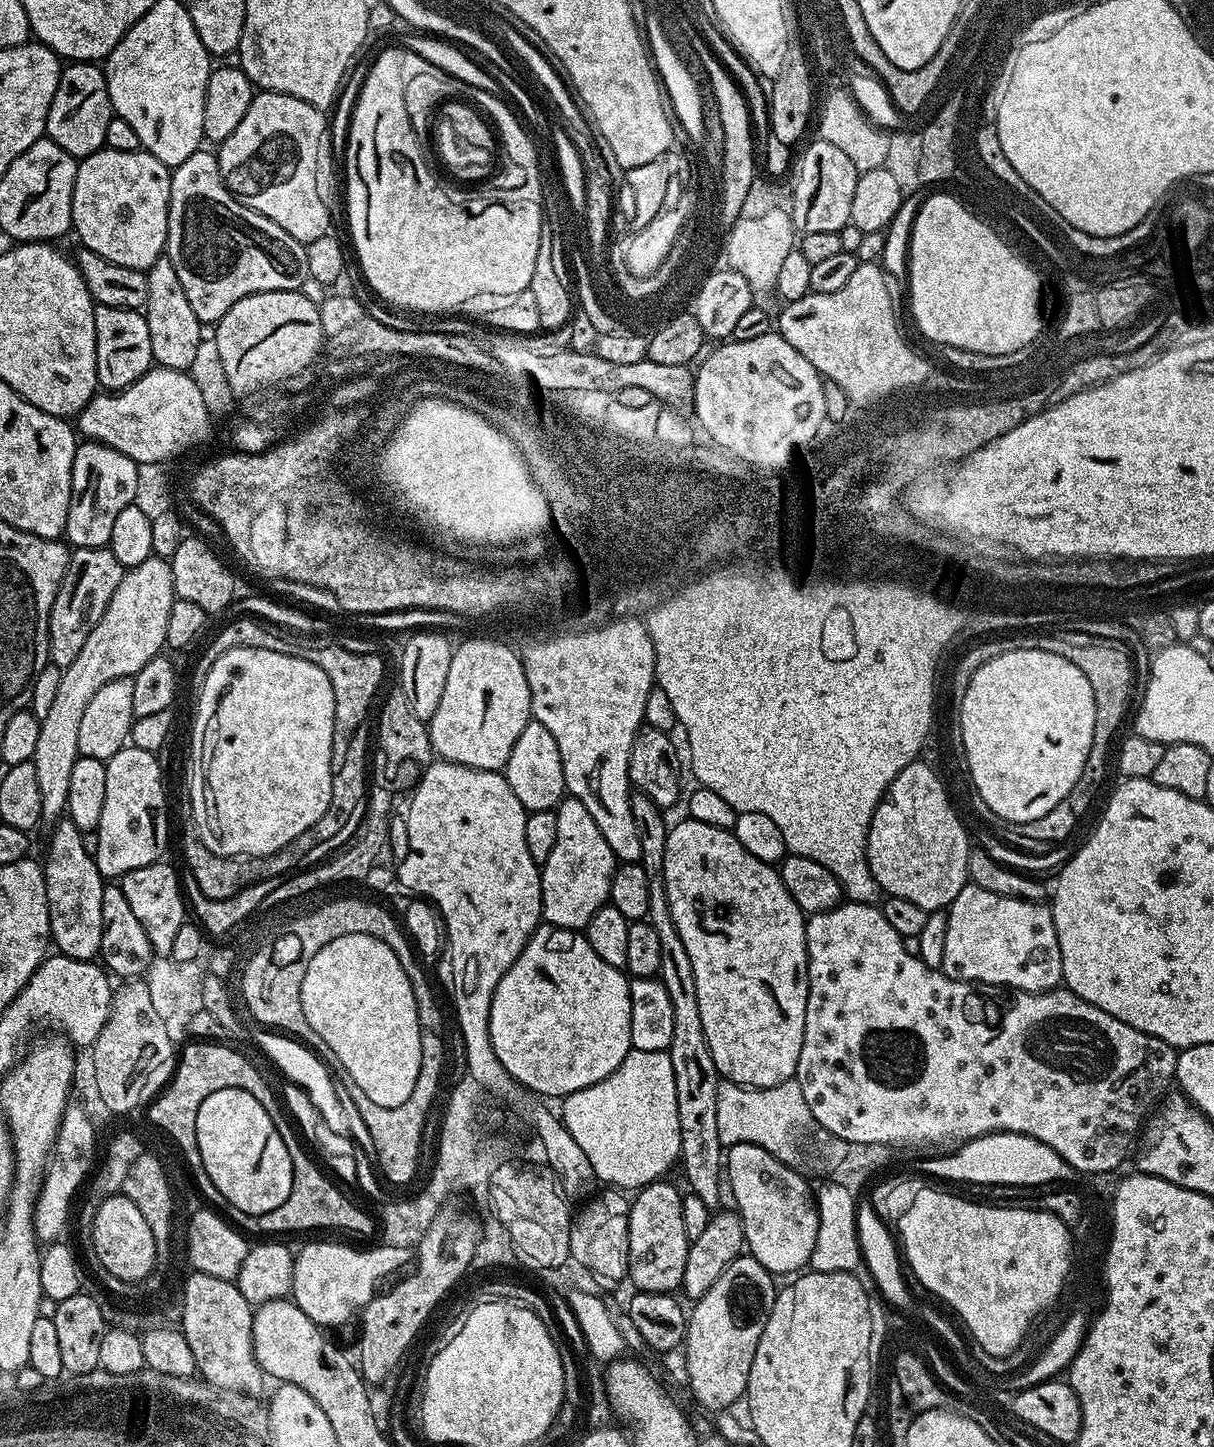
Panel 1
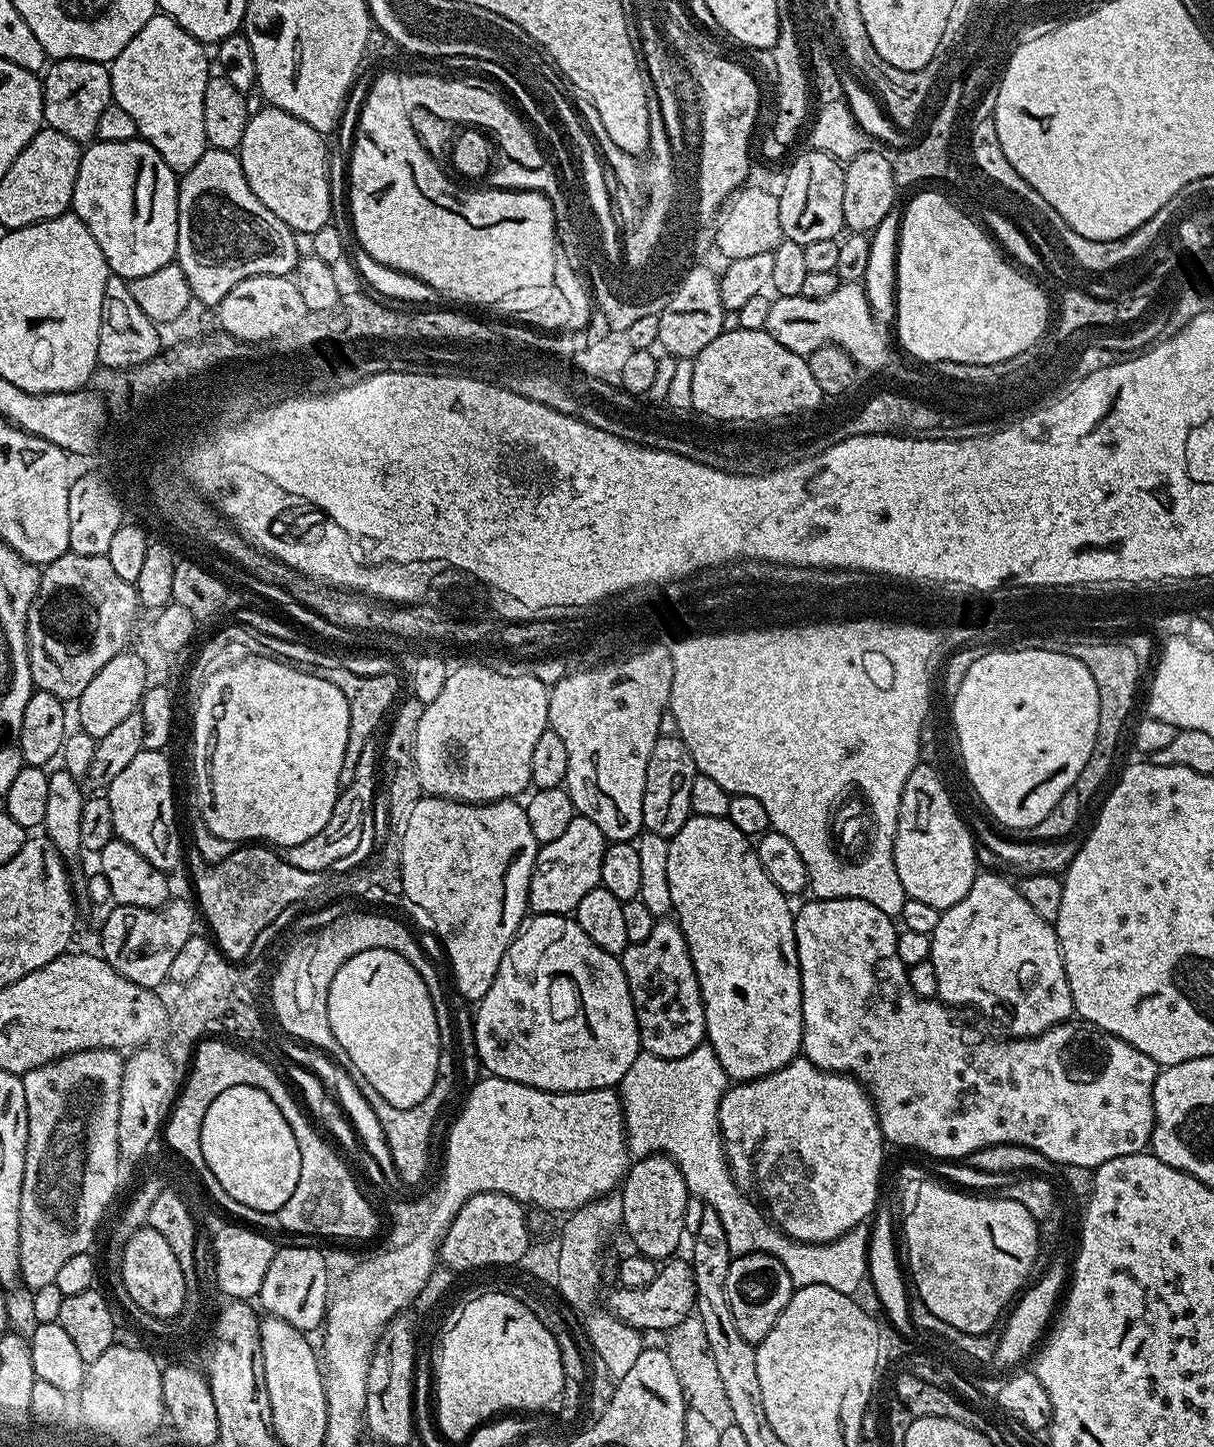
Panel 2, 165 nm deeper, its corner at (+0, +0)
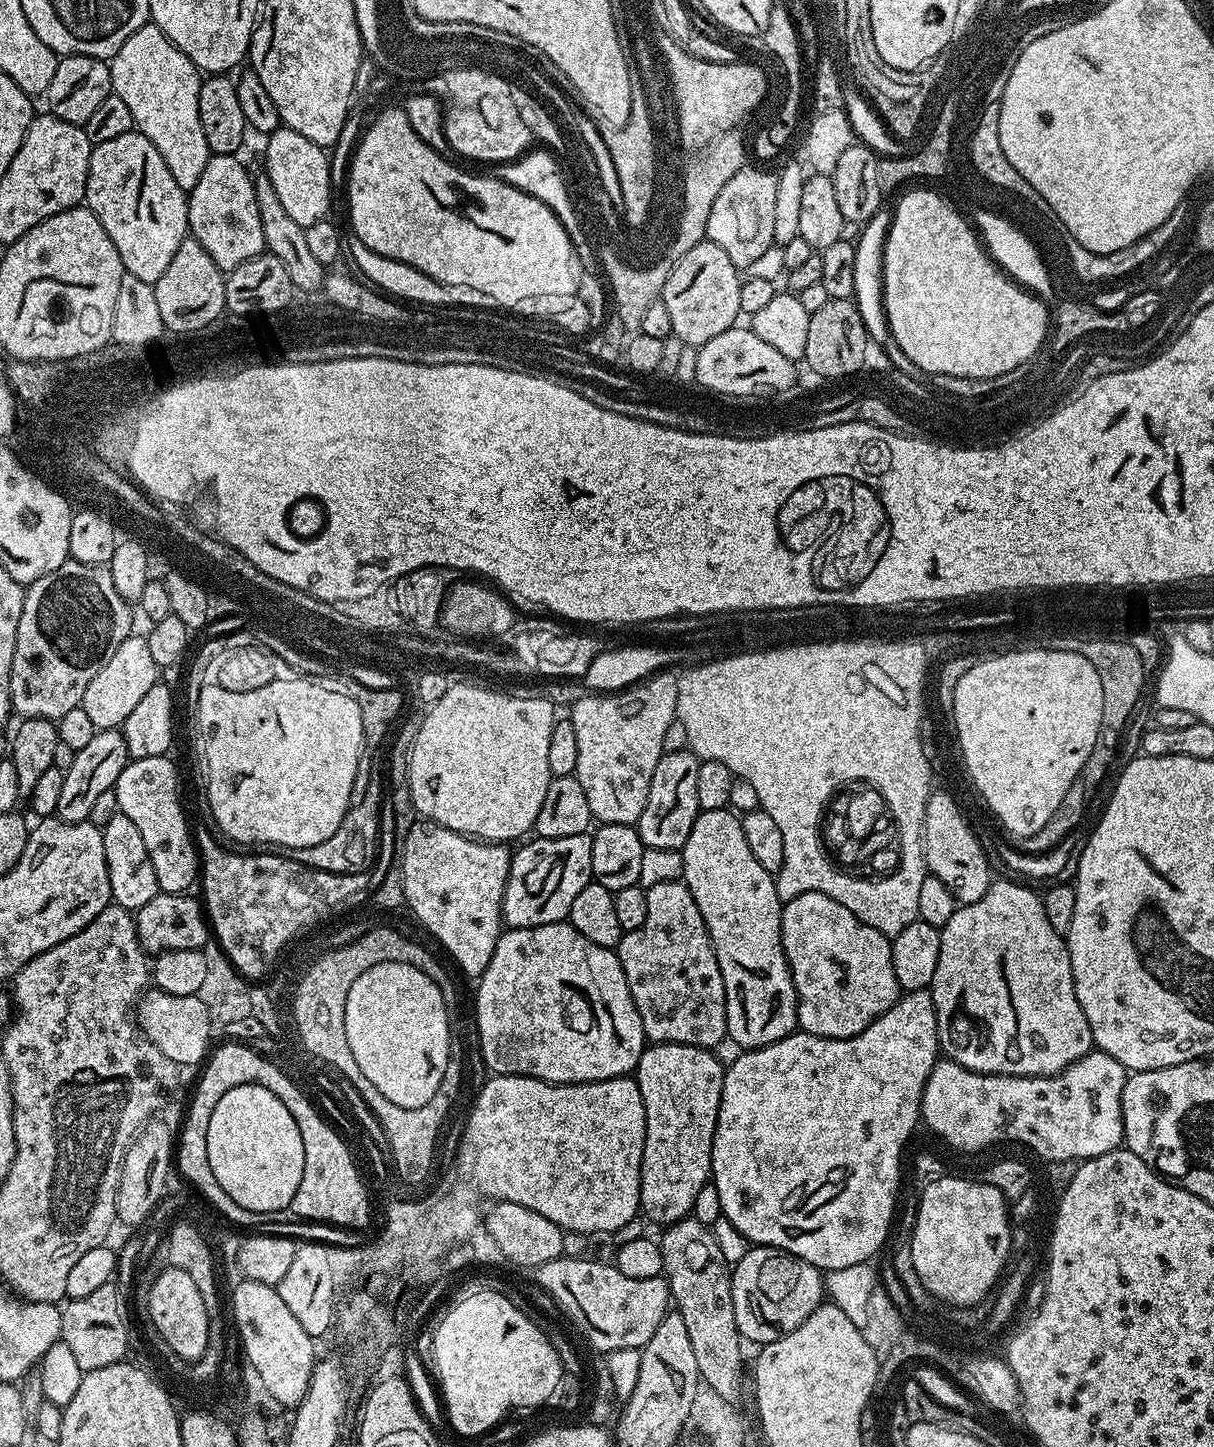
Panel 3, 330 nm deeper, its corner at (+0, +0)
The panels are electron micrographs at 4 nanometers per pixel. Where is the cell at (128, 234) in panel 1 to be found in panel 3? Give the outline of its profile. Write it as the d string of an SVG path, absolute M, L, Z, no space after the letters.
M133 130L110 142L95 145L90 158L84 200L98 222L102 222L106 234L110 234L110 242L114 242L114 250L118 250L118 258L122 258L125 273L156 285L166 266L170 266L174 254L178 254L178 246L182 246L189 230L187 195L178 186L178 182L174 182L170 170L166 170L166 162L162 162L162 154L158 154L154 142L150 142L150 138L138 130Z

